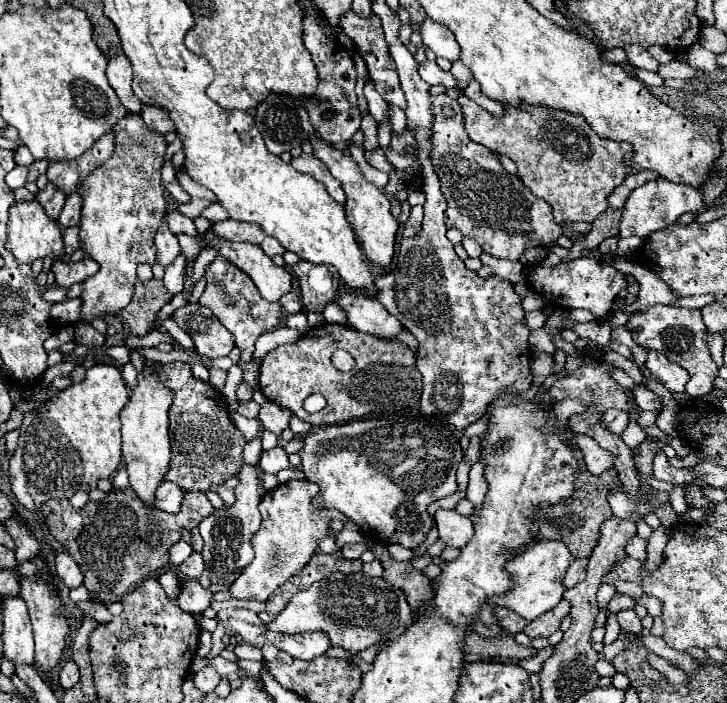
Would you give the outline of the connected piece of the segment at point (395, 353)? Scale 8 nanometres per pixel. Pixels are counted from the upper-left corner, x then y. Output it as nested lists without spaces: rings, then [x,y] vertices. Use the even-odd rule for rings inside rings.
[[[323,323],[309,329],[299,341],[281,345],[265,355],[259,367],[259,389],[269,401],[293,411],[313,427],[367,417],[415,417],[419,415],[419,397],[423,389],[421,373],[415,367],[415,351],[399,339],[381,339],[347,325]],[[337,349],[347,349],[351,353],[355,359],[353,371],[343,373],[333,367],[331,355]],[[313,393],[323,395],[327,405],[319,413],[305,413],[303,401]]]

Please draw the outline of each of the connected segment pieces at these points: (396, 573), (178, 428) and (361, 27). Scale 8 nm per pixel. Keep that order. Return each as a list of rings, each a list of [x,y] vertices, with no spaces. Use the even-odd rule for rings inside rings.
[[[381,541],[373,543],[371,545],[371,551],[375,553],[375,557],[381,561],[383,569],[385,569],[383,577],[391,585],[395,585],[395,587],[399,587],[399,589],[405,591],[407,601],[409,601],[409,605],[411,605],[413,611],[421,603],[431,601],[431,597],[433,597],[433,593],[429,593],[431,591],[431,581],[421,571],[417,571],[409,561],[395,561],[389,555],[387,545],[381,543]]]
[[[183,361],[157,365],[155,377],[173,391],[173,405],[169,409],[169,433],[171,433],[171,467],[165,475],[167,481],[175,481],[185,491],[207,491],[221,485],[227,477],[239,471],[243,461],[245,437],[229,419],[229,407],[223,395],[205,381],[191,375],[191,367]]]
[[[353,11],[347,13],[343,19],[341,19],[341,27],[343,31],[353,39],[355,47],[363,53],[363,59],[365,59],[365,65],[367,65],[367,71],[371,75],[371,79],[375,81],[375,87],[379,91],[379,95],[387,101],[387,103],[393,103],[393,105],[399,105],[401,109],[407,107],[407,101],[405,101],[405,95],[401,91],[401,85],[399,85],[399,77],[397,77],[397,67],[393,65],[393,57],[389,57],[389,49],[387,49],[387,43],[385,43],[385,37],[383,37],[383,29],[381,29],[381,21],[377,15],[365,19],[365,17],[359,17],[355,15]]]

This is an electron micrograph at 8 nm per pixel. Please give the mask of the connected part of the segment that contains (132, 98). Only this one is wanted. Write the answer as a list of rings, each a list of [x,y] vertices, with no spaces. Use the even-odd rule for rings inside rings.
[[[113,49],[109,55],[109,65],[107,65],[107,79],[111,83],[111,87],[115,89],[119,101],[123,103],[123,107],[131,113],[141,113],[141,99],[133,93],[131,89],[131,81],[133,81],[133,73],[131,73],[131,65],[129,59],[119,51]]]

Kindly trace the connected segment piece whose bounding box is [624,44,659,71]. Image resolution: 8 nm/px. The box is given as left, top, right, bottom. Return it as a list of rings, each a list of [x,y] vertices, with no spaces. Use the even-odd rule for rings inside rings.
[[[628,44],[624,47],[624,50],[633,65],[641,67],[641,69],[647,69],[647,71],[655,71],[655,67],[659,67],[659,63],[649,55],[647,49],[641,47],[638,44]]]

